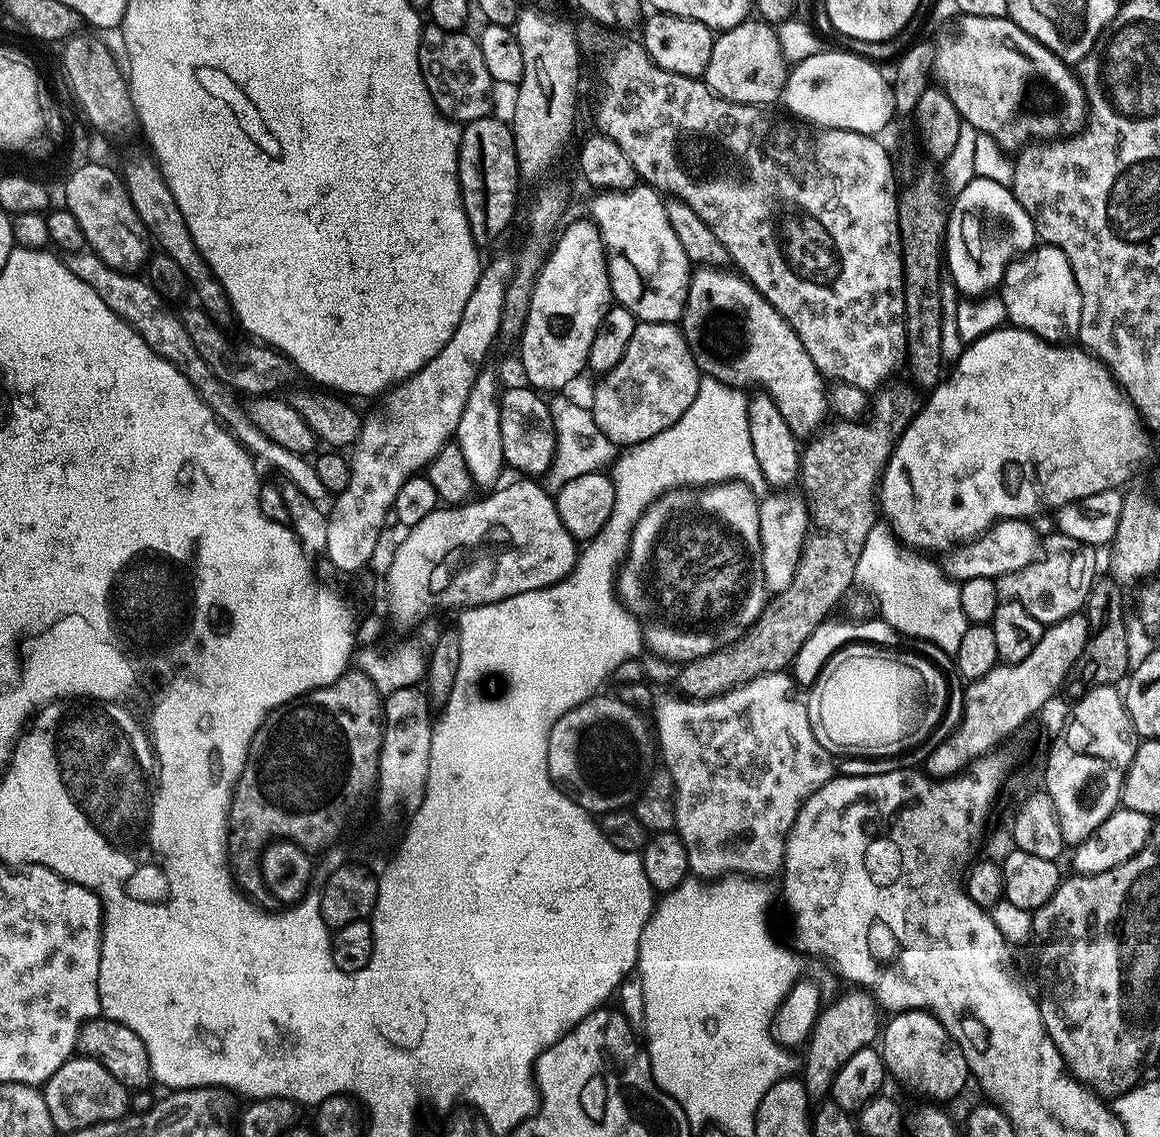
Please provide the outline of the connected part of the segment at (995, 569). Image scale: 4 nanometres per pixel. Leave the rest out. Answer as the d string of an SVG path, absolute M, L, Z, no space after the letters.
M1001 518L987 531L975 538L953 547L953 552L942 560L942 568L952 580L959 582L970 578L993 578L1002 574L1010 574L1014 570L1022 570L1038 554L1038 536L1024 518Z

